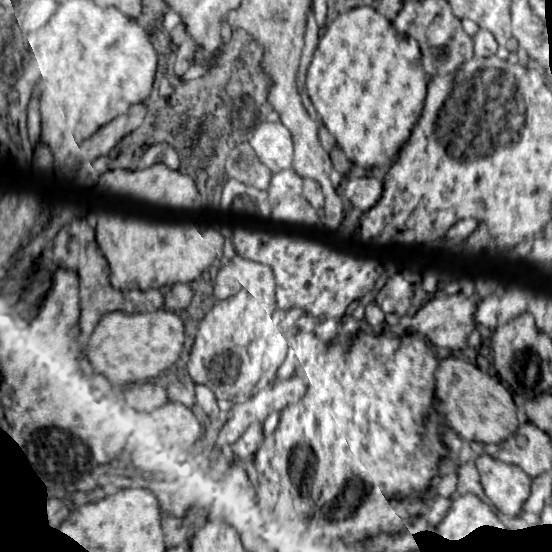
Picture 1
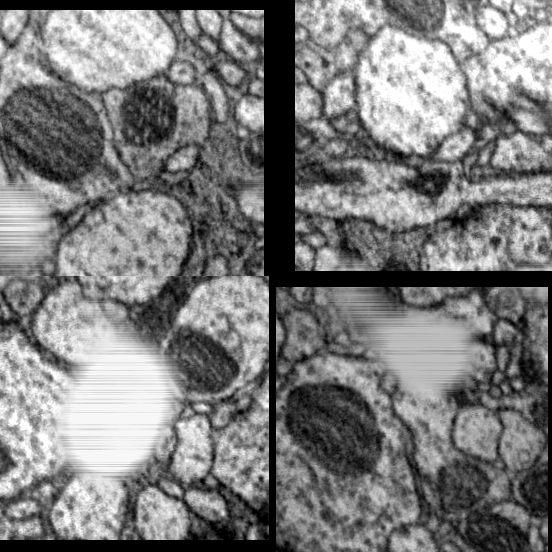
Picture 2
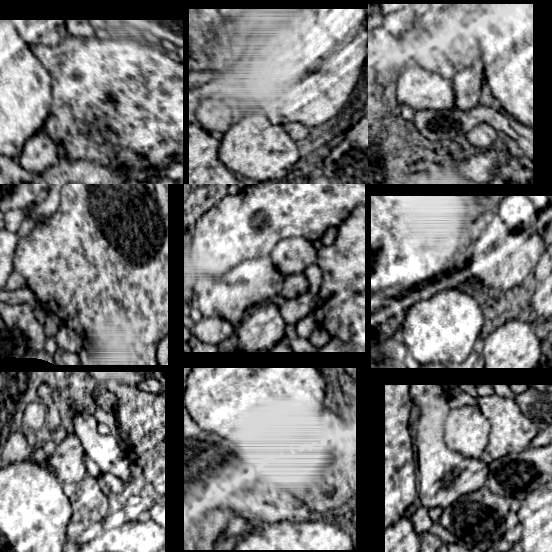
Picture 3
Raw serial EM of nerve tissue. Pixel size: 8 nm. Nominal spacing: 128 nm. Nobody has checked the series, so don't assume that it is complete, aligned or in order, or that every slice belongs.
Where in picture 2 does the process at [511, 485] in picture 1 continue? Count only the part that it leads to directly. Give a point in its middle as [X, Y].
[427, 399]

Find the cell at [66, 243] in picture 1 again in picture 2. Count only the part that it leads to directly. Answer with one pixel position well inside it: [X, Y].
[24, 297]

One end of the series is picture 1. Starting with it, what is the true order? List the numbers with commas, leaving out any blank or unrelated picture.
1, 3, 2

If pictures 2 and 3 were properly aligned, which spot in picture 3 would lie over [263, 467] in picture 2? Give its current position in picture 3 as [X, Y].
[67, 272]

